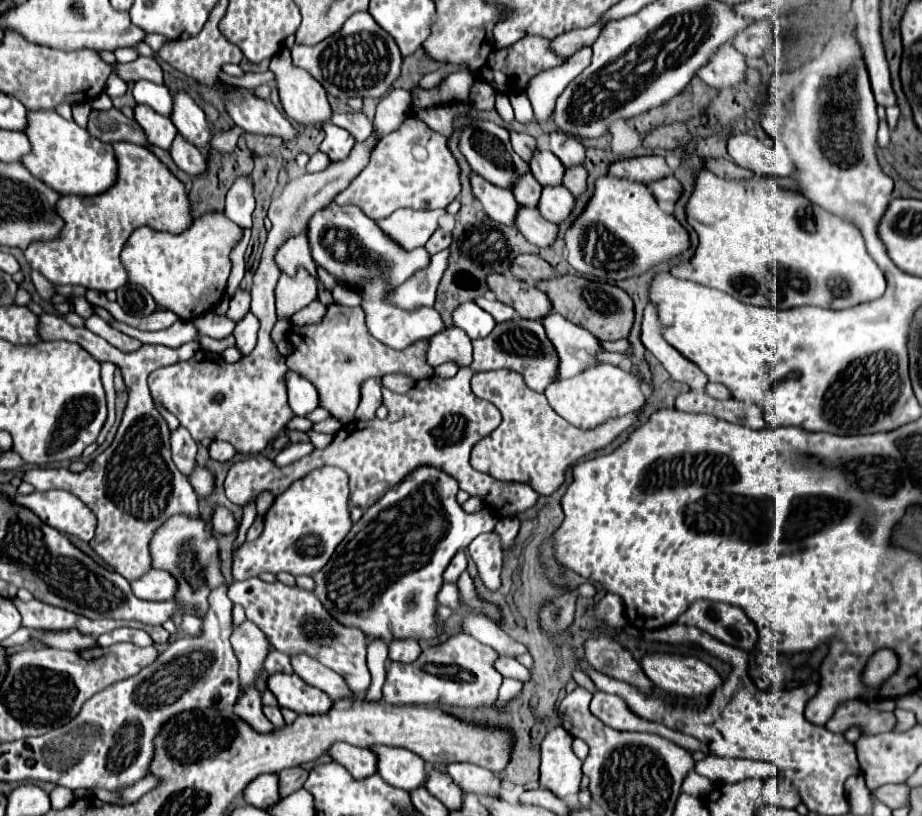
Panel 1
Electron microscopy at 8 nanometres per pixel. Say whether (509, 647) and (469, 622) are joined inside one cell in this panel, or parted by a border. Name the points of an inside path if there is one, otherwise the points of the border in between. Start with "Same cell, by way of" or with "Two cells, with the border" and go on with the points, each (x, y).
Same cell, by way of (489, 634)

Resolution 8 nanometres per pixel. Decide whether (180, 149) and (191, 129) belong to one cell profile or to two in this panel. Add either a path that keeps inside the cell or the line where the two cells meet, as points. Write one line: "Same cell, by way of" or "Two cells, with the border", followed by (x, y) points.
Two cells, with the border (178, 133), (180, 135), (183, 135), (184, 139), (187, 139), (189, 142), (191, 142), (191, 144), (194, 144), (197, 148), (200, 148), (202, 150)

